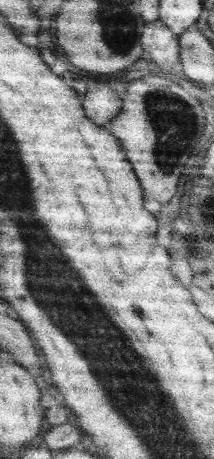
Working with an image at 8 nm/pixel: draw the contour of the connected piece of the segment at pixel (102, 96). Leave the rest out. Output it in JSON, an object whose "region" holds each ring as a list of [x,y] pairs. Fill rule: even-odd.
{"region":[[[96,83],[87,86],[87,91],[83,96],[83,109],[86,118],[102,126],[109,123],[122,108],[123,100],[111,87],[111,84]]]}

